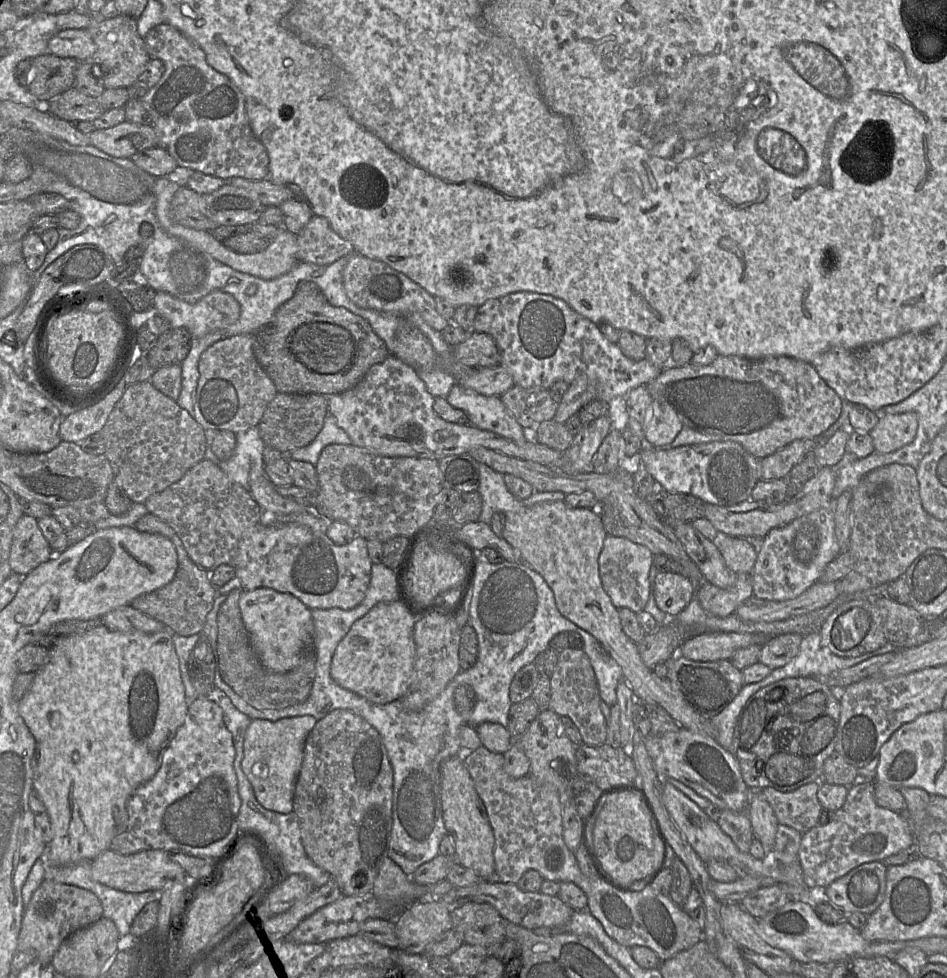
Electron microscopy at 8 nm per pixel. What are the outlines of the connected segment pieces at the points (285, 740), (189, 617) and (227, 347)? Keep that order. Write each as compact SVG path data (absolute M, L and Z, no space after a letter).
M309 715L277 721L252 719L245 733L241 767L257 801L265 809L282 814L293 811L293 796L303 758L304 740L316 722Z
M147 513L133 527L140 532L160 534L170 539L177 552L178 568L170 583L153 592L136 597L130 605L147 616L162 622L173 635L188 637L201 634L206 624L207 615L217 596L217 588L210 579L210 573L199 568L190 559L177 533L159 517Z
M232 335L214 342L201 354L198 369L200 377L196 389L194 419L204 430L229 430L237 434L258 426L266 407L277 394L275 384L256 359L251 335Z

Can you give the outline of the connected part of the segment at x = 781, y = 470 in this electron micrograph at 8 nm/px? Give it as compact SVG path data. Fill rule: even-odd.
M817 439L795 440L760 460L760 479L787 478L791 469L817 445Z

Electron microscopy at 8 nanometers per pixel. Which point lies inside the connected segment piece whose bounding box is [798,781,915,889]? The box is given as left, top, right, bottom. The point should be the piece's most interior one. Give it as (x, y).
(861, 831)

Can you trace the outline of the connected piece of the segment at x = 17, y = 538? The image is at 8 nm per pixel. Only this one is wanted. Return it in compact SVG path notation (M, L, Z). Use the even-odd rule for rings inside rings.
M23 514L12 533L9 565L12 572L25 577L52 558L52 549L38 527L37 519Z

